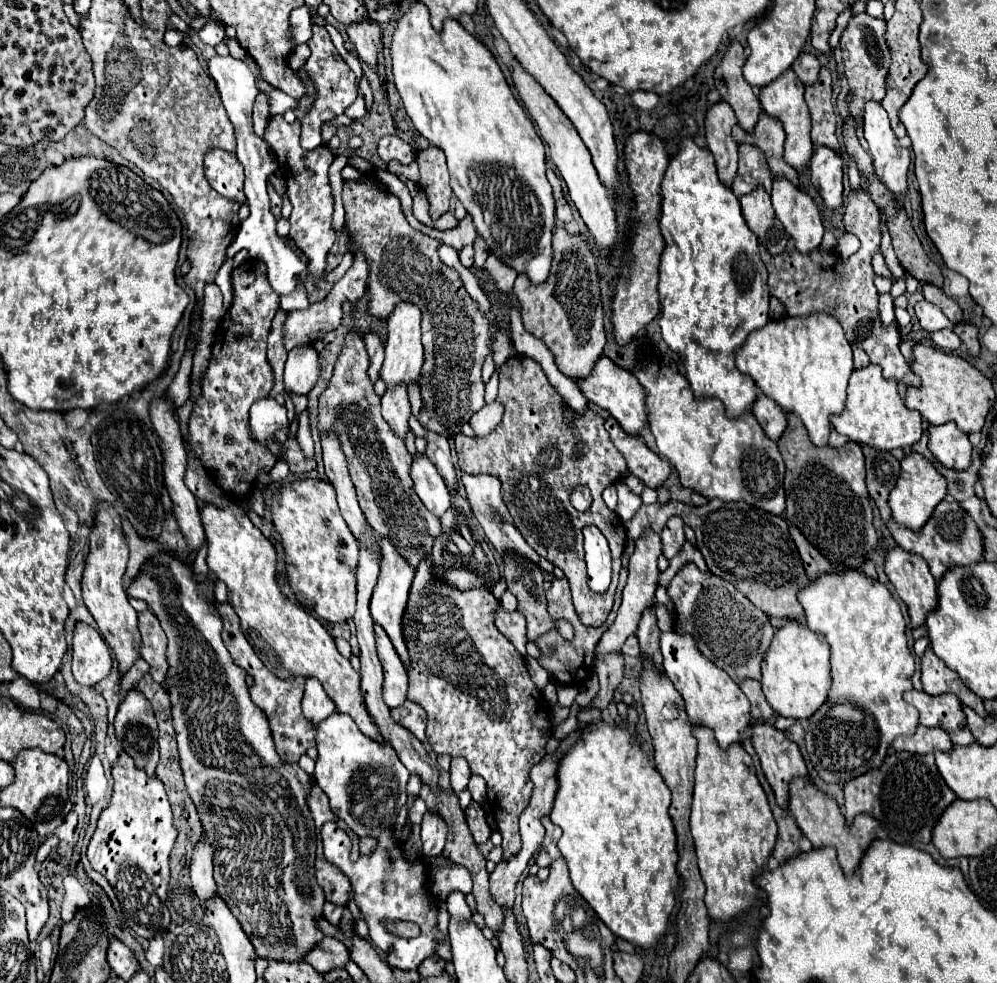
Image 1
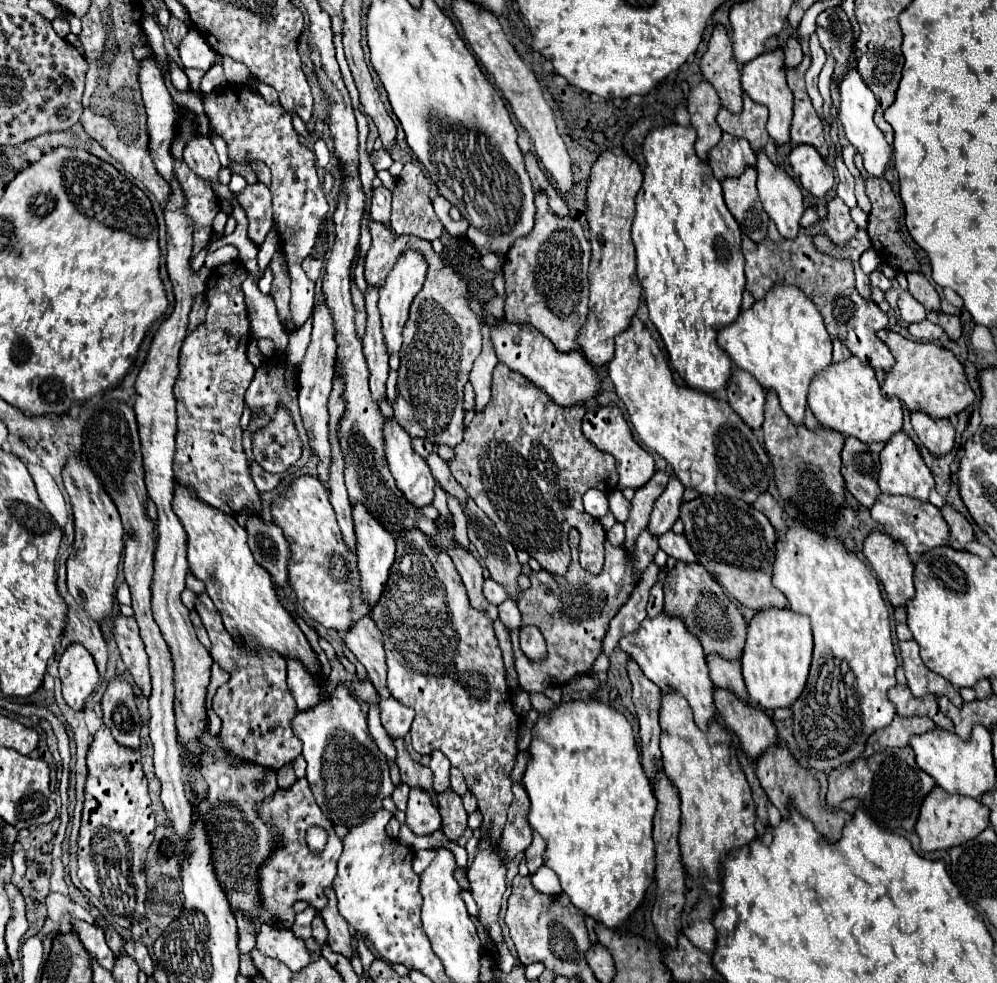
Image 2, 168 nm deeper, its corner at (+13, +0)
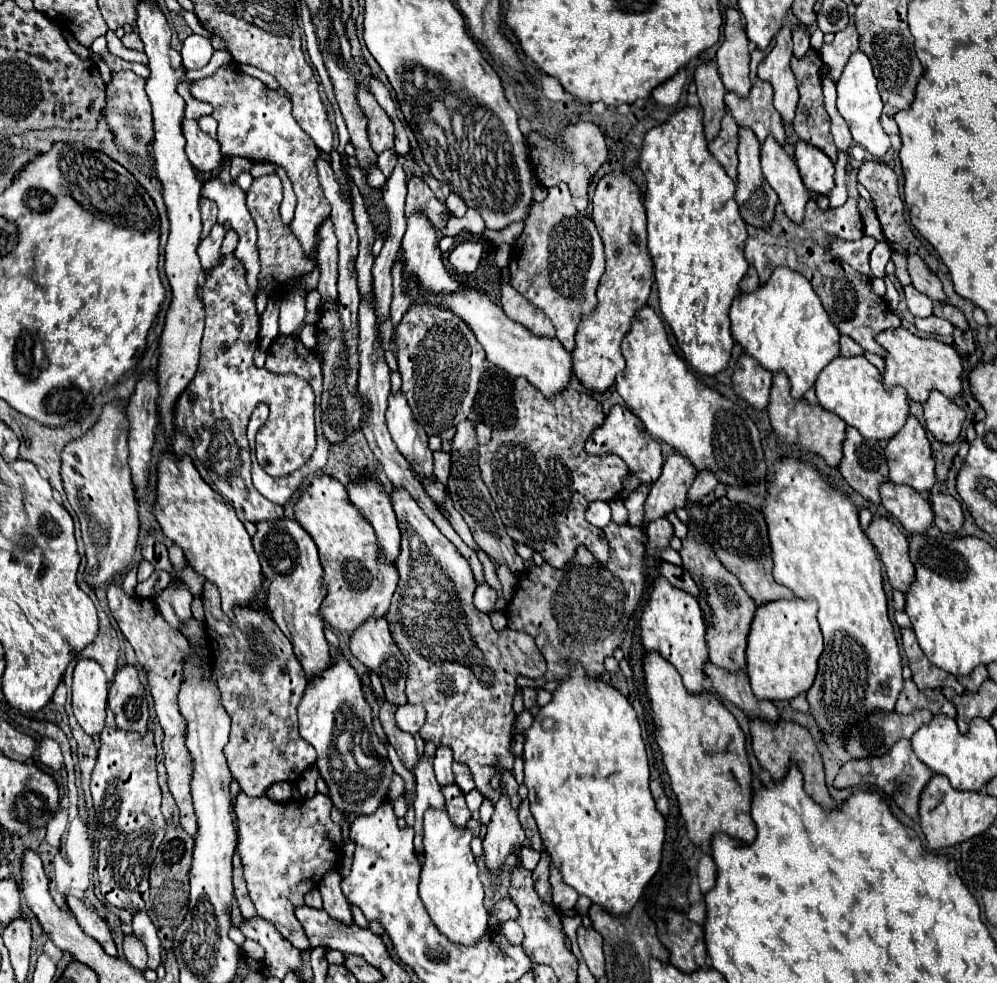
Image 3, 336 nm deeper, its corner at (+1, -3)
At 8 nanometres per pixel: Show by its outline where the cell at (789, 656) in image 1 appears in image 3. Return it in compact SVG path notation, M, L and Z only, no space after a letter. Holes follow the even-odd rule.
M800 597L776 599L756 609L748 633L746 671L758 699L790 701L812 687L822 655L822 633L816 611L816 601Z

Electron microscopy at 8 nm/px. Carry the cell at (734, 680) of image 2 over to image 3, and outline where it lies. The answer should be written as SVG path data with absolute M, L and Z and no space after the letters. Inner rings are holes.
M696 527L688 529L688 535L682 539L680 555L684 561L682 567L690 573L694 583L706 591L706 603L710 607L710 621L706 623L706 645L710 661L730 671L746 671L746 641L756 611L756 603L752 601L752 597L748 597L738 577L722 565L722 561L716 557L708 541L702 535L698 535Z

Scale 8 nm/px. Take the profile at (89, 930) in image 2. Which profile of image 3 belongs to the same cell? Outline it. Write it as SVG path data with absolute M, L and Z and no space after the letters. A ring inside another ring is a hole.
M66 895L66 905L70 907L70 911L74 913L74 917L78 919L80 927L90 935L94 937L108 955L116 957L116 945L112 941L112 933L106 925L106 921L102 917L98 917L98 913L94 909L90 909L82 899L78 897L72 897L72 895Z

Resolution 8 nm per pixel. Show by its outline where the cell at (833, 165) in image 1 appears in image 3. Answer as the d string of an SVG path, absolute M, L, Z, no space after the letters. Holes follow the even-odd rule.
M806 141L796 143L794 157L804 185L814 193L828 195L834 187L834 163L824 153L820 153L820 149L808 145Z

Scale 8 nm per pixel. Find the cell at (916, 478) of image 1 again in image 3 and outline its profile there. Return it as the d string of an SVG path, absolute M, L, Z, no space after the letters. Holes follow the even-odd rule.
M908 415L908 421L896 433L896 437L892 437L888 441L884 451L886 451L886 461L888 461L888 467L890 467L890 479L894 483L906 483L906 485L914 487L922 495L932 491L932 487L936 483L934 459L932 459L932 453L930 453L930 443L926 439L926 431L924 431L924 427L920 425L920 421L914 415Z

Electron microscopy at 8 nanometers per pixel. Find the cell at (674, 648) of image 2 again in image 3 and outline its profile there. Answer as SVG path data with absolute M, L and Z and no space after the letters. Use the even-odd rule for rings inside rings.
M660 573L652 577L652 589L648 593L648 603L644 607L640 619L640 635L646 651L660 651L664 659L668 659L678 673L682 675L684 687L690 693L704 691L704 663L708 661L706 647L706 625L702 617L702 609L696 597L690 593L670 585Z

